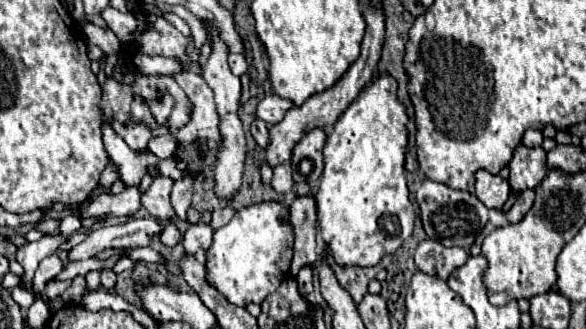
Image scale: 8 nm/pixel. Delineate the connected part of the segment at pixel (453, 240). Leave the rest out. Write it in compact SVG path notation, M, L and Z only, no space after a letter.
M426 179L420 185L420 189L416 191L416 199L420 203L420 217L422 217L426 235L446 247L468 249L474 243L476 235L488 223L488 209L484 207L484 203L476 195L472 195L468 191L452 189L444 183L436 183L436 181Z

